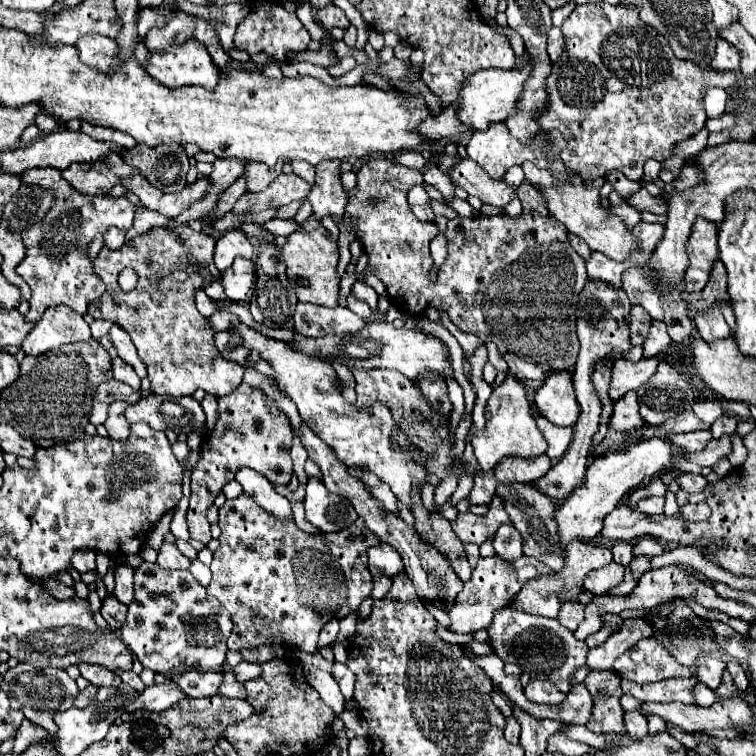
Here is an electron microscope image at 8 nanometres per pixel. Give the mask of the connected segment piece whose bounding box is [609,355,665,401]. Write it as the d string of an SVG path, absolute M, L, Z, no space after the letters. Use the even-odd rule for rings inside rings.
M665 355L649 357L649 359L643 357L637 363L633 363L629 359L617 359L613 363L613 377L611 377L611 383L609 383L609 397L613 397L613 401L617 401L627 391L639 389L643 383L647 383L649 377L655 373L659 359L665 359Z

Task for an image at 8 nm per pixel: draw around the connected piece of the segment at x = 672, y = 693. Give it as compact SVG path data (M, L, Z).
M689 677L689 679L669 679L669 681L657 681L657 683L647 683L647 685L639 685L627 679L621 679L621 689L623 693L633 695L635 699L643 701L643 703L673 703L673 701L681 701L681 703L695 703L695 685L697 679Z

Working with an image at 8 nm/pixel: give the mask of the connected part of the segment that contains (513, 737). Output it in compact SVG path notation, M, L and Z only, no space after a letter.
M509 717L507 719L507 725L505 725L505 739L509 741L509 743L519 743L519 723L515 721L515 717Z

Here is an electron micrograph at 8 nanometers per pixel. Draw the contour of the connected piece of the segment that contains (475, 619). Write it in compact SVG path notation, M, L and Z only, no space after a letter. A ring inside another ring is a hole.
M479 557L479 563L473 569L471 579L463 583L463 591L457 595L457 601L453 601L453 605L449 605L449 609L447 609L449 619L451 619L449 629L453 633L473 633L479 629L487 629L493 621L495 611L509 605L513 601L513 597L519 593L519 589L537 575L538 573L532 565L513 569L509 563L505 563L497 557Z

